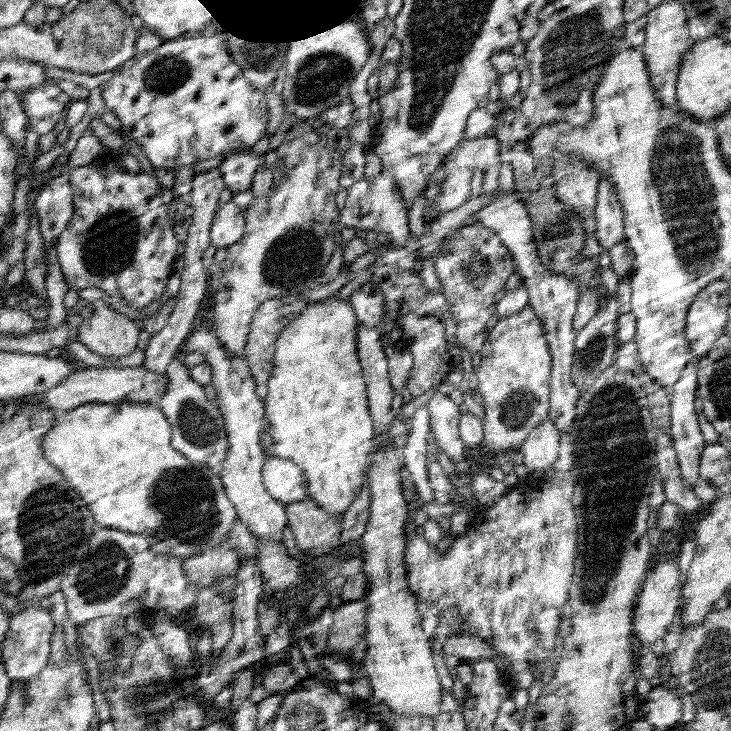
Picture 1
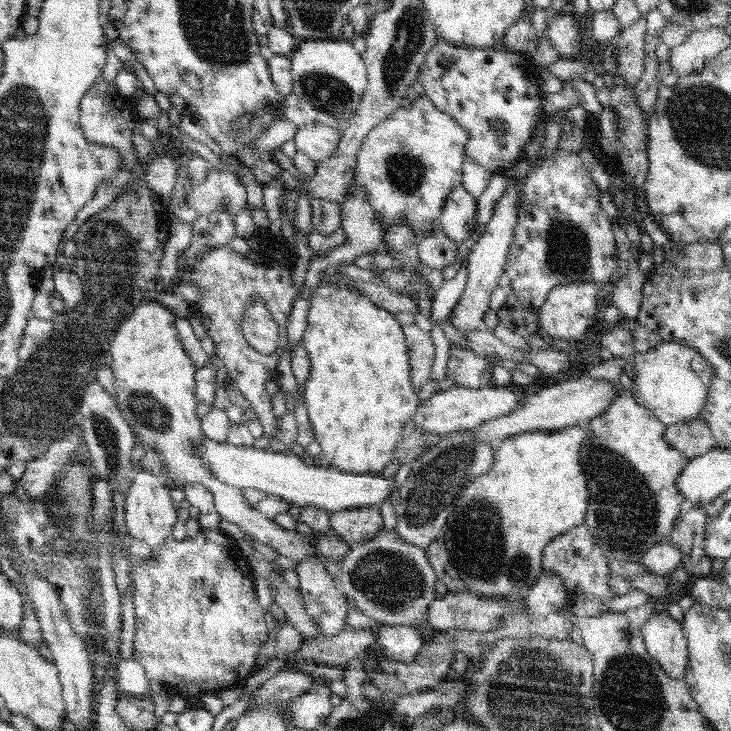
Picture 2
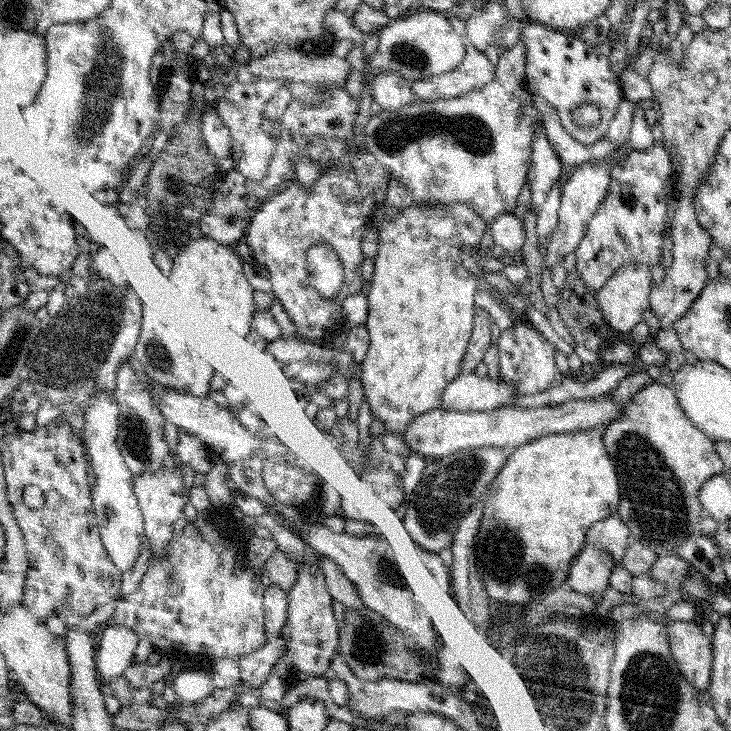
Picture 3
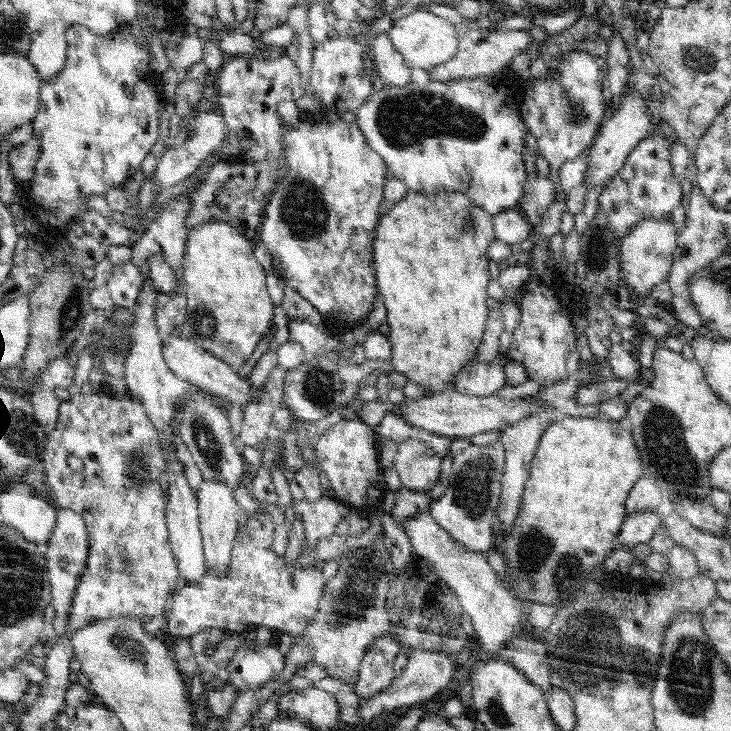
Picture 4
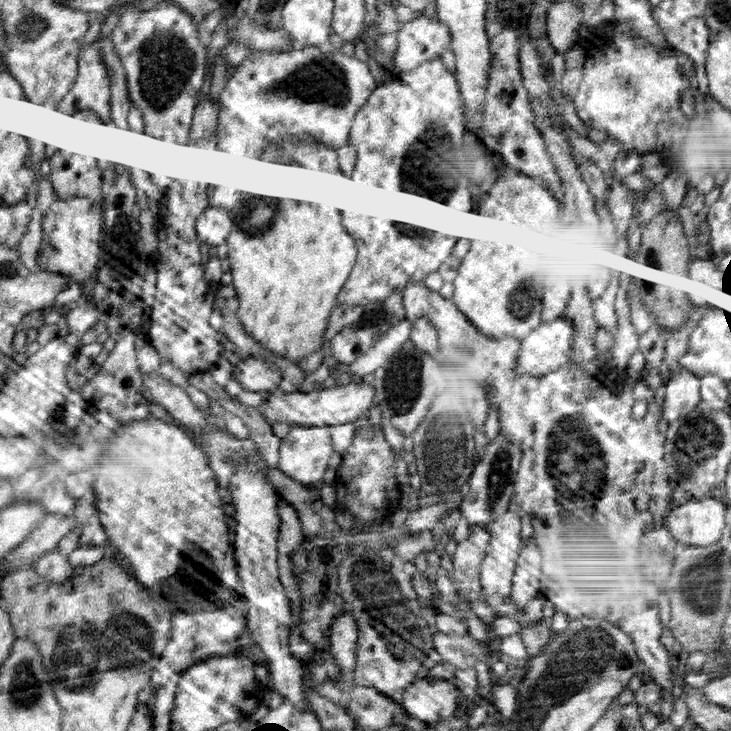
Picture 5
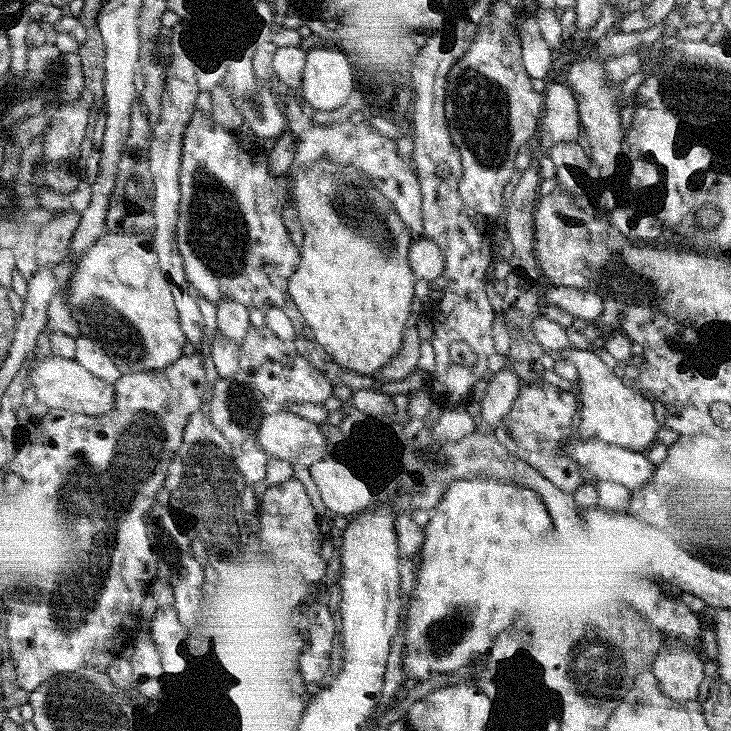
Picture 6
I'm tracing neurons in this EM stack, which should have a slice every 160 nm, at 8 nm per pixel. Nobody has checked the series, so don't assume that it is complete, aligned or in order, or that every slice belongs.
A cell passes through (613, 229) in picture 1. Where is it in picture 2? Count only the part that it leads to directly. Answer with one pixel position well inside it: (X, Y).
(67, 287)

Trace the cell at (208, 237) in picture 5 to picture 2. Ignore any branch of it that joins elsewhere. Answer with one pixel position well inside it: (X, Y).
(436, 252)

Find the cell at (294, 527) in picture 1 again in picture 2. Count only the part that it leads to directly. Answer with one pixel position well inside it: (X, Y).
(358, 525)

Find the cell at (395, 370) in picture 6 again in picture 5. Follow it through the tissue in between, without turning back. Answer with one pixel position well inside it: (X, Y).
(242, 343)

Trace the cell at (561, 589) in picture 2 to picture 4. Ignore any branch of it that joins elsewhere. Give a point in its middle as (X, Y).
(639, 528)

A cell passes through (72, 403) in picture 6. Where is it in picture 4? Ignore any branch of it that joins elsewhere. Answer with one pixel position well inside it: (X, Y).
(187, 361)

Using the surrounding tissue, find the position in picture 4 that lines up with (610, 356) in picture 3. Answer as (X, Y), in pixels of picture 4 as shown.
(634, 331)

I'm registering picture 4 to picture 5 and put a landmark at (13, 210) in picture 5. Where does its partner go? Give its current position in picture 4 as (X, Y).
(707, 212)

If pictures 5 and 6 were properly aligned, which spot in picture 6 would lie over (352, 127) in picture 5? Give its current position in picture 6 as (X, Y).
(296, 192)

